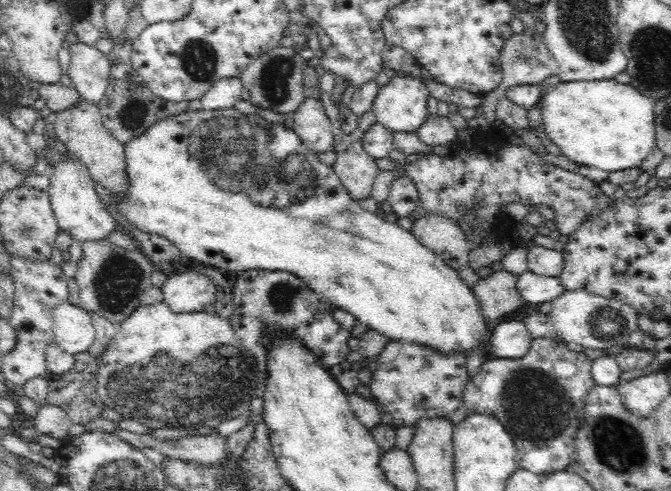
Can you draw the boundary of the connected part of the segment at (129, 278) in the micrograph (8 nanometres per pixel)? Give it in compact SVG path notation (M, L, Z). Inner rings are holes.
M108 236L100 240L86 240L81 247L83 256L78 261L75 272L79 286L78 306L119 326L139 307L140 294L152 287L150 274L157 267L142 252L120 247L108 241Z

